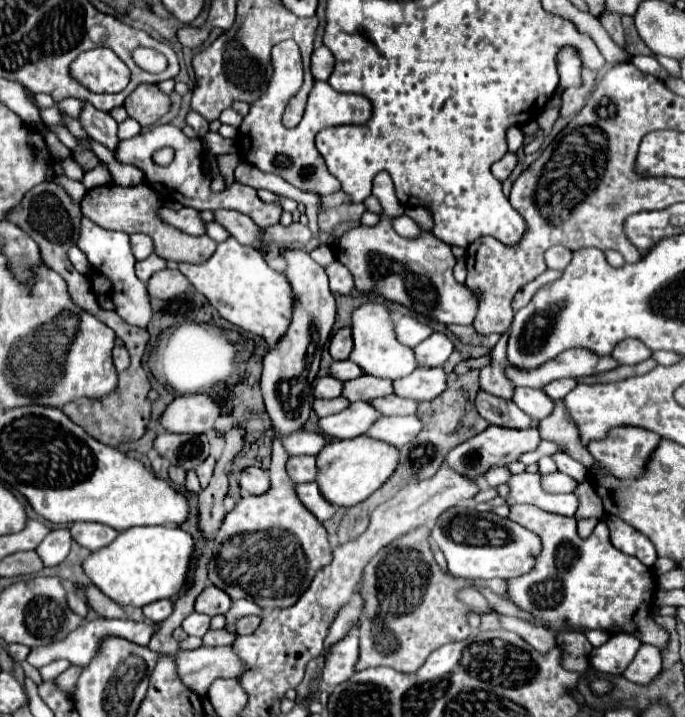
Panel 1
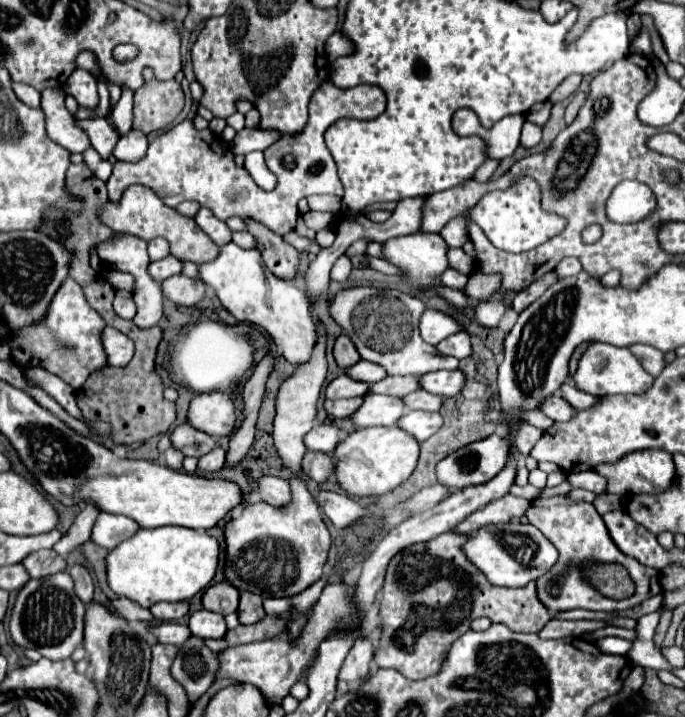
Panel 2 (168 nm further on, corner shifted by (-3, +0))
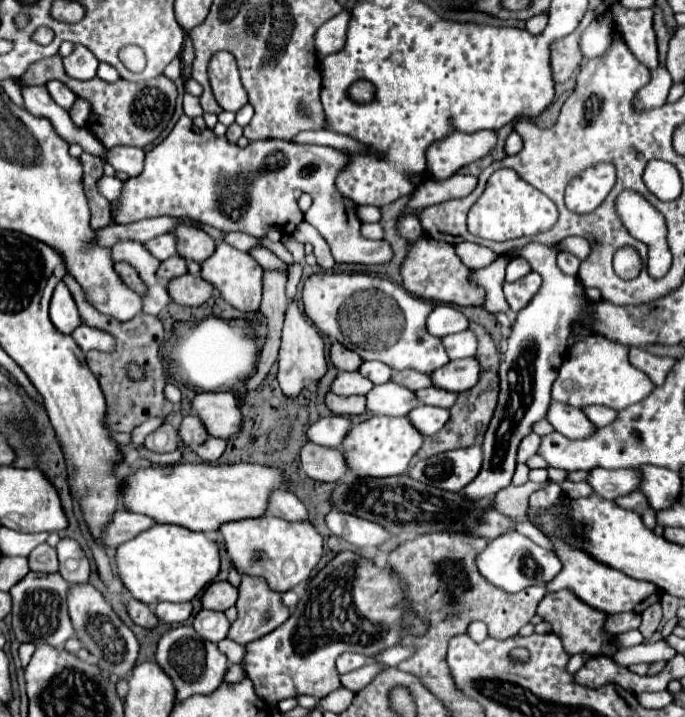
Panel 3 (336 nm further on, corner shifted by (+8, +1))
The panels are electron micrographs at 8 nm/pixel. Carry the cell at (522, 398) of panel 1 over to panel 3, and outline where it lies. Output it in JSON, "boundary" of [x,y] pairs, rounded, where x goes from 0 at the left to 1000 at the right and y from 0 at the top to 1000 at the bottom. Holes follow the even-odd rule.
{"boundary":[[[804,561],[799,586],[813,603],[819,603],[822,608],[831,608],[834,614],[854,614],[854,608],[866,608],[869,603],[869,594],[854,580],[854,575],[842,569],[831,569],[831,563]]]}

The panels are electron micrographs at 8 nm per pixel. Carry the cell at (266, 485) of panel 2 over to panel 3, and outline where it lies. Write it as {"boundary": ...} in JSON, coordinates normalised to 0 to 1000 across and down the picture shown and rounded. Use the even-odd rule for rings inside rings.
{"boundary":[[[401,683],[393,695],[393,717],[422,725],[422,728],[445,728],[448,725],[448,709],[445,703],[428,689]]]}

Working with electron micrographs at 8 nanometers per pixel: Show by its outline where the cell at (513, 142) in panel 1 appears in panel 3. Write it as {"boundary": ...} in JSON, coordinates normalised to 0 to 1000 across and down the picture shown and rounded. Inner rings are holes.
{"boundary":[[[702,181],[691,187],[661,184],[650,195],[638,195],[623,206],[626,245],[632,251],[650,251],[661,245],[673,232],[705,220],[726,198],[726,184]]]}

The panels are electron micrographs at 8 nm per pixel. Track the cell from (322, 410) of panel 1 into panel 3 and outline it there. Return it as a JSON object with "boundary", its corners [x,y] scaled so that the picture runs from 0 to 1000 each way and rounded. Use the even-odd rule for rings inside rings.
{"boundary":[[[486,547],[477,550],[477,566],[489,577],[501,580],[515,580],[515,577],[530,577],[533,569],[533,552],[492,552]]]}

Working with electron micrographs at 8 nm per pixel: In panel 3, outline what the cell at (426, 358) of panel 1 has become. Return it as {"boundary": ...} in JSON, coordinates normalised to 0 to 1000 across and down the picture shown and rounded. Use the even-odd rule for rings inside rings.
{"boundary":[[[688,460],[655,466],[647,471],[647,483],[658,502],[685,499],[685,497],[693,497],[696,491],[696,469]]]}

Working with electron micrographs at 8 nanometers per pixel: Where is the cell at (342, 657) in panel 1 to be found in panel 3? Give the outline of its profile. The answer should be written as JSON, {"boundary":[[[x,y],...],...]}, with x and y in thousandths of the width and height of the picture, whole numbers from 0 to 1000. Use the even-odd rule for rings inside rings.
{"boundary":[[[498,912],[492,918],[492,934],[495,940],[507,940],[512,934],[521,934],[527,929],[533,929],[539,923],[539,918],[527,915],[527,912]]]}

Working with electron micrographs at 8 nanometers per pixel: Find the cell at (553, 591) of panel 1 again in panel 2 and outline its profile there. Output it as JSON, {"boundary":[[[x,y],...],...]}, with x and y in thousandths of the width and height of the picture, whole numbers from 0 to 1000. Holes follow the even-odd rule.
{"boundary":[[[823,690],[803,693],[803,696],[780,696],[768,710],[768,721],[780,735],[785,735],[809,757],[809,763],[818,771],[812,791],[806,791],[800,799],[794,799],[794,805],[782,808],[782,827],[800,852],[815,855],[815,852],[832,852],[832,849],[861,849],[861,852],[902,855],[902,852],[934,844],[937,838],[943,838],[946,833],[952,833],[955,827],[961,827],[966,821],[961,810],[949,808],[946,794],[940,788],[934,788],[934,782],[911,774],[899,763],[899,757],[891,752],[891,743],[885,741],[879,721],[870,715],[870,710],[861,702],[838,702],[838,699],[826,696]],[[873,785],[908,788],[920,799],[920,805],[928,816],[928,827],[917,835],[899,838],[899,835],[891,835],[891,833],[879,830],[876,824],[870,824],[870,819],[864,813],[858,813],[858,808],[850,799],[861,794],[858,788],[873,788]]]}

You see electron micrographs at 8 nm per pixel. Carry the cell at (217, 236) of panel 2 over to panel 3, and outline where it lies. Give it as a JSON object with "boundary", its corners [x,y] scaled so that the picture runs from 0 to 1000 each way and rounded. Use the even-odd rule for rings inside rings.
{"boundary":[[[334,324],[331,332],[328,332],[328,338],[337,340],[340,346],[352,349],[352,351],[364,351],[366,346],[378,343],[378,335],[369,332],[369,329],[364,329],[364,326],[358,326],[358,324]]]}

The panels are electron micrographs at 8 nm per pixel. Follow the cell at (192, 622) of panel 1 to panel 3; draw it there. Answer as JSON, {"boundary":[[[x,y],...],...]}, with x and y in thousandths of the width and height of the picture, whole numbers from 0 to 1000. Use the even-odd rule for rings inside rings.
{"boundary":[[[293,851],[285,859],[282,876],[302,893],[308,895],[323,895],[331,890],[337,868],[331,865],[331,859],[326,854],[311,854],[311,851]]]}

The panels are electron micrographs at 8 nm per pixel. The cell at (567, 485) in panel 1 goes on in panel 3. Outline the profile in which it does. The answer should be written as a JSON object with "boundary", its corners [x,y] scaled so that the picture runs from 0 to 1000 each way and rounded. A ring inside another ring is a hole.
{"boundary":[[[869,653],[860,658],[857,672],[863,675],[869,689],[898,697],[904,692],[927,686],[936,678],[936,656],[933,653],[912,653],[912,656]]]}

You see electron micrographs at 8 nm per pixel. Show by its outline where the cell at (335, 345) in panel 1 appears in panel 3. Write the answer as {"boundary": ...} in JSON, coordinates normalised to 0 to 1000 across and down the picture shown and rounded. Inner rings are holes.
{"boundary":[[[489,477],[489,480],[483,483],[483,502],[486,502],[489,513],[495,513],[495,516],[509,516],[509,519],[524,516],[524,510],[530,508],[527,497],[521,497],[515,488],[507,488],[507,485],[504,485],[501,480],[495,480],[495,477]]]}

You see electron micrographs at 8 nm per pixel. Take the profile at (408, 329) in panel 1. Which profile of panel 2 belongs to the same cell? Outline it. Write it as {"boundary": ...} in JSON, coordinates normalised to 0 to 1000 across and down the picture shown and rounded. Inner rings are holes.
{"boundary":[[[622,431],[613,442],[613,467],[619,470],[619,476],[625,476],[628,481],[642,478],[645,473],[651,473],[660,464],[669,464],[674,456],[654,439],[642,437],[642,434],[631,434]]]}

